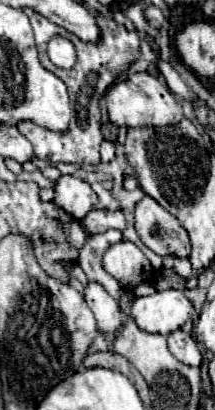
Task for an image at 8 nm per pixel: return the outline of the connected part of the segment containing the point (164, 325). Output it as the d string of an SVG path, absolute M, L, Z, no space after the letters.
M164 289L154 295L138 297L132 305L132 317L142 331L168 335L188 321L192 309L192 303L182 291Z

